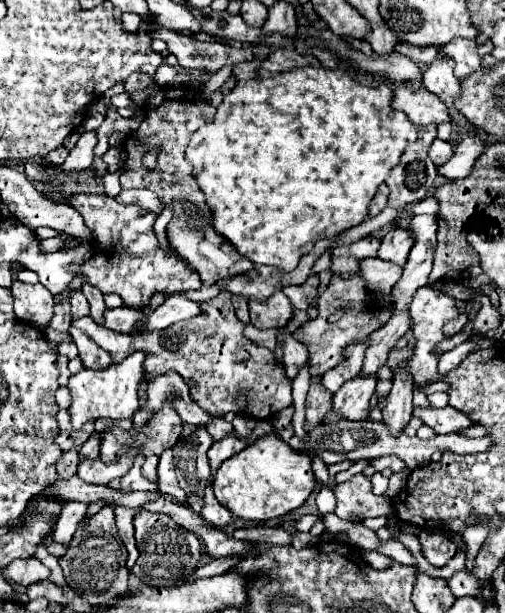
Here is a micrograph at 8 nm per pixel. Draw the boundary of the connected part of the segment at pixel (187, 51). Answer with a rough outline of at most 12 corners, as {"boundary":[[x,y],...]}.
{"boundary":[[149,28],[175,54],[179,66],[217,72],[255,56],[253,46],[233,48],[193,36]]}

